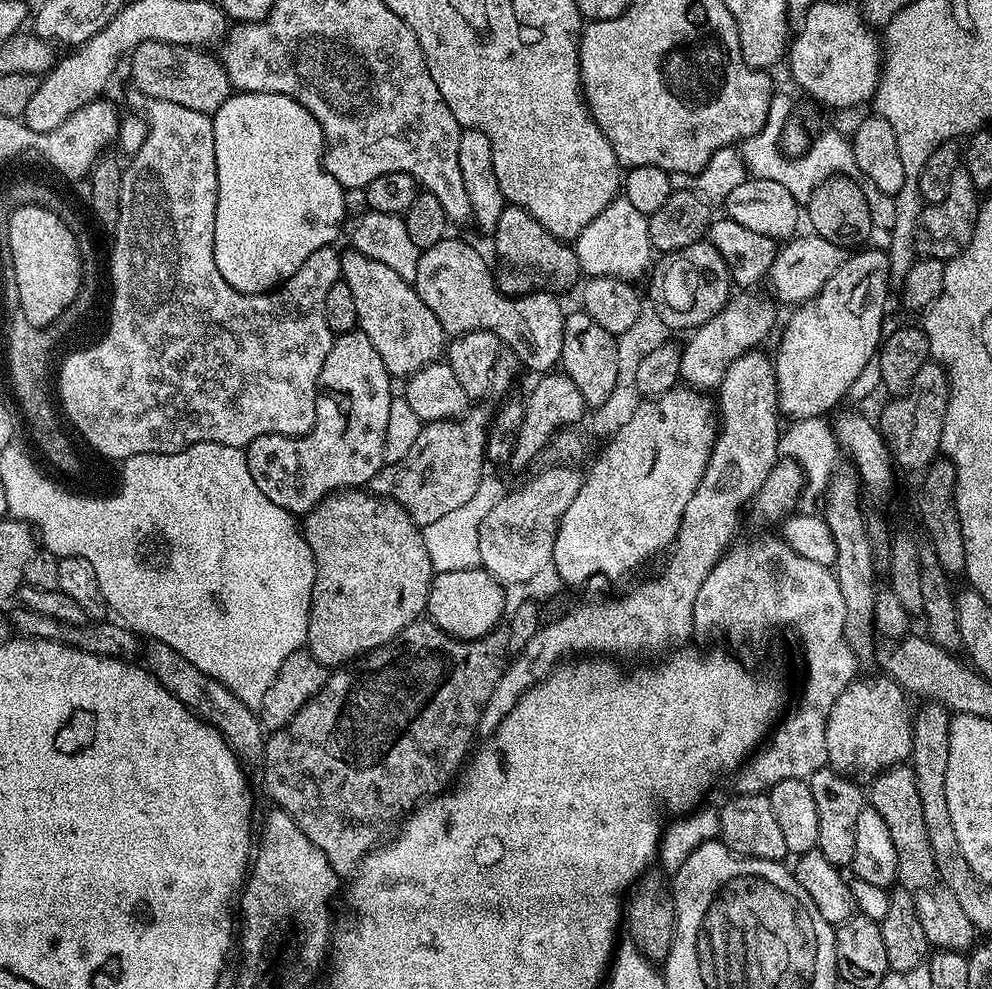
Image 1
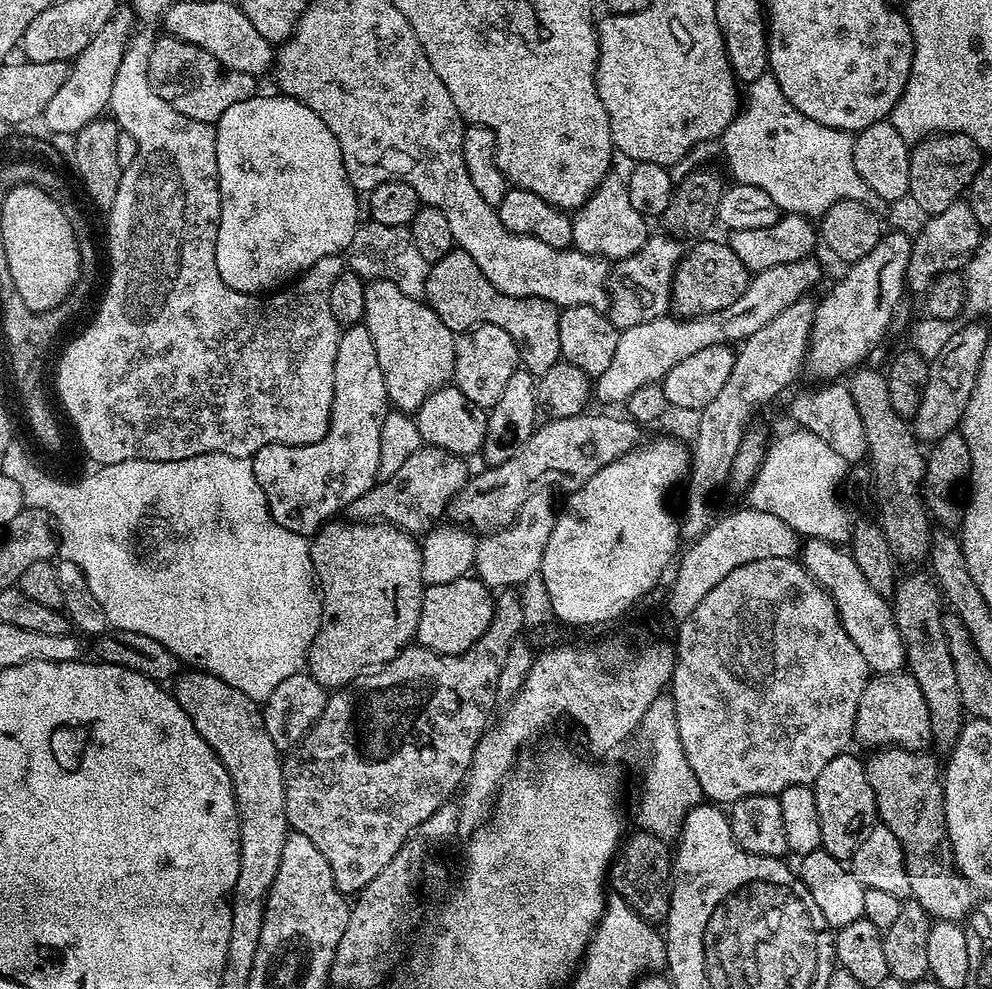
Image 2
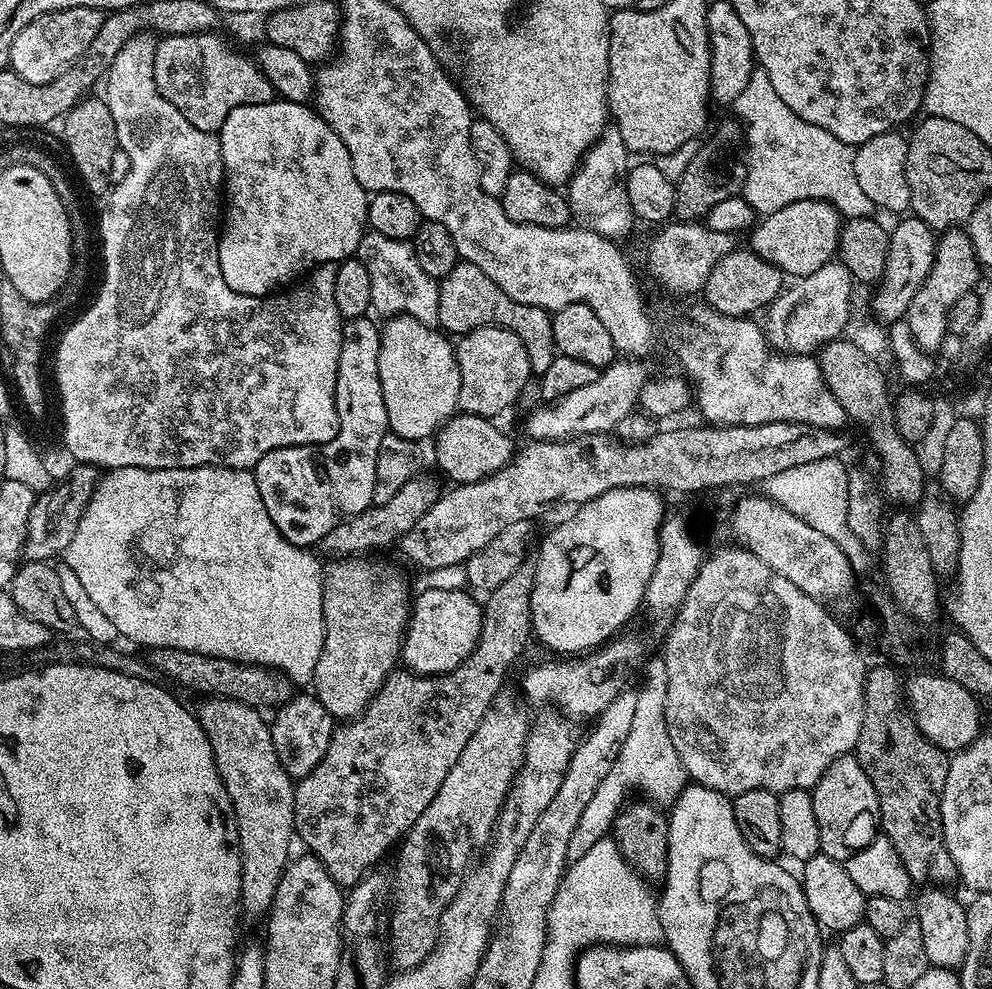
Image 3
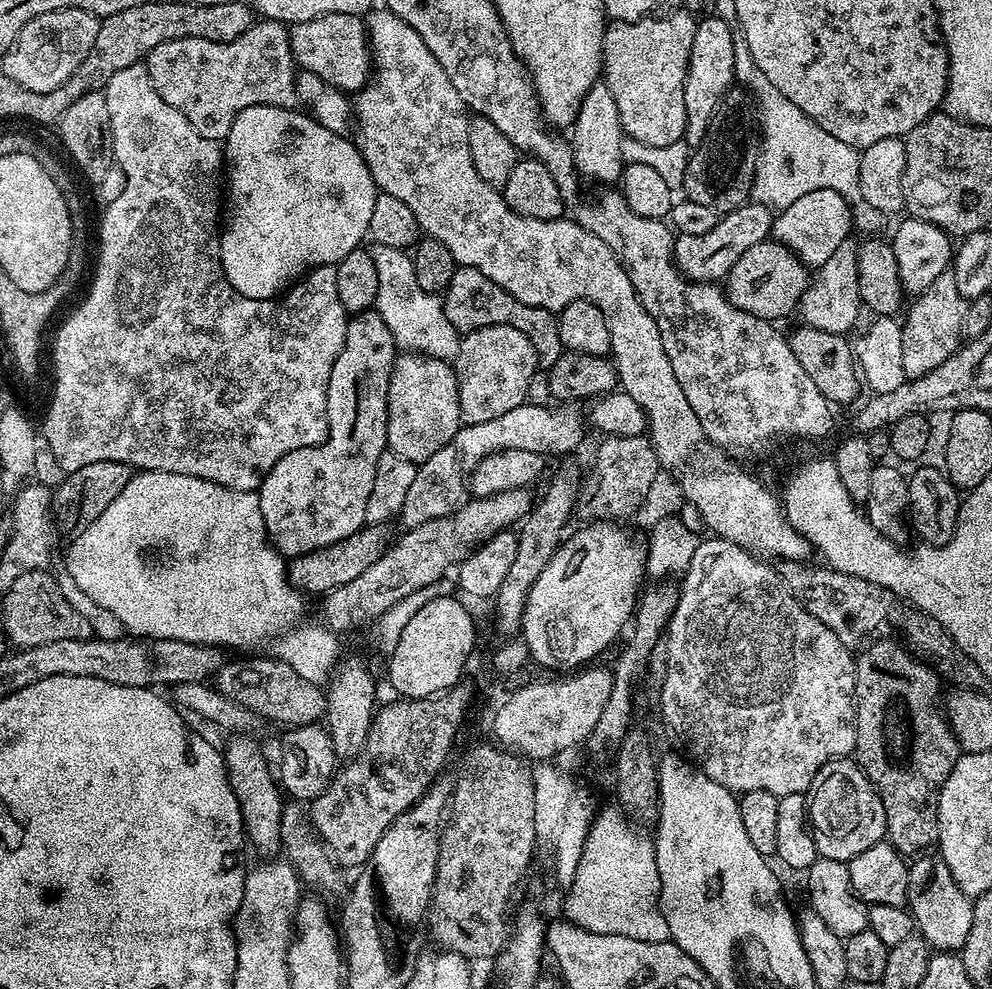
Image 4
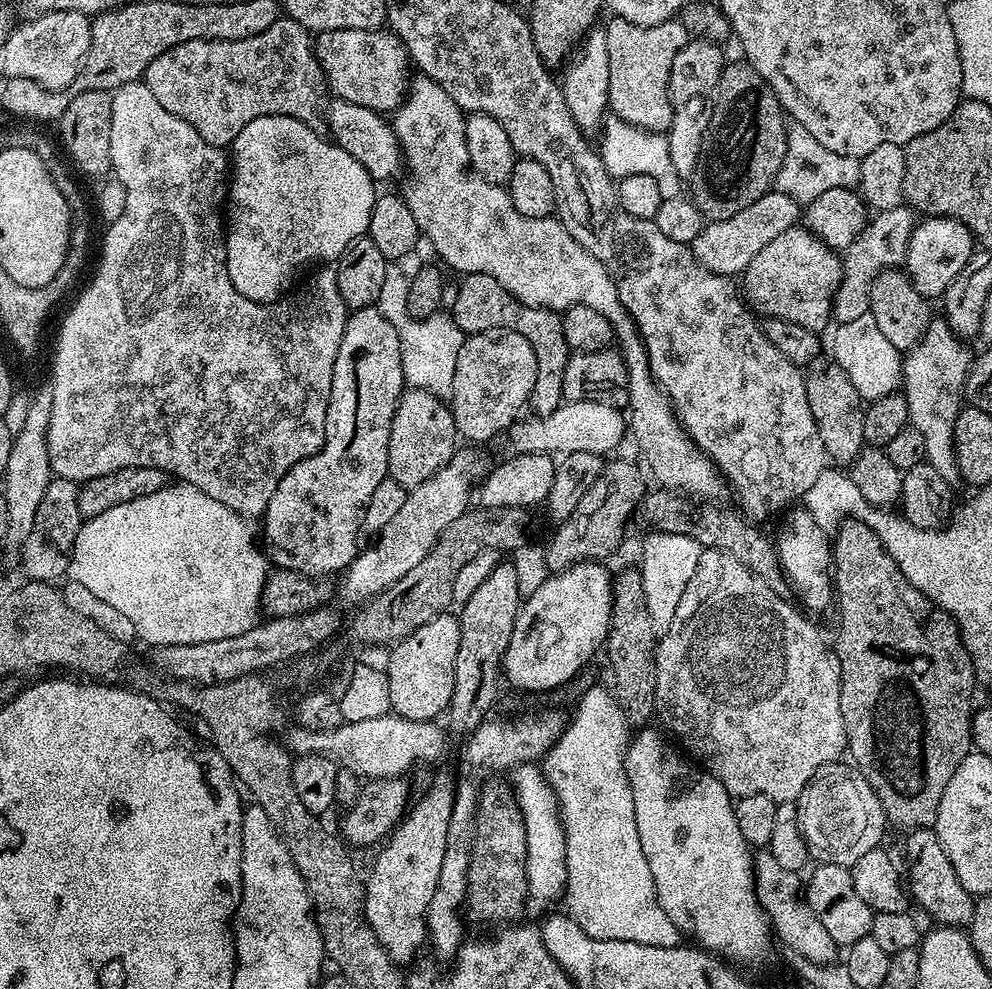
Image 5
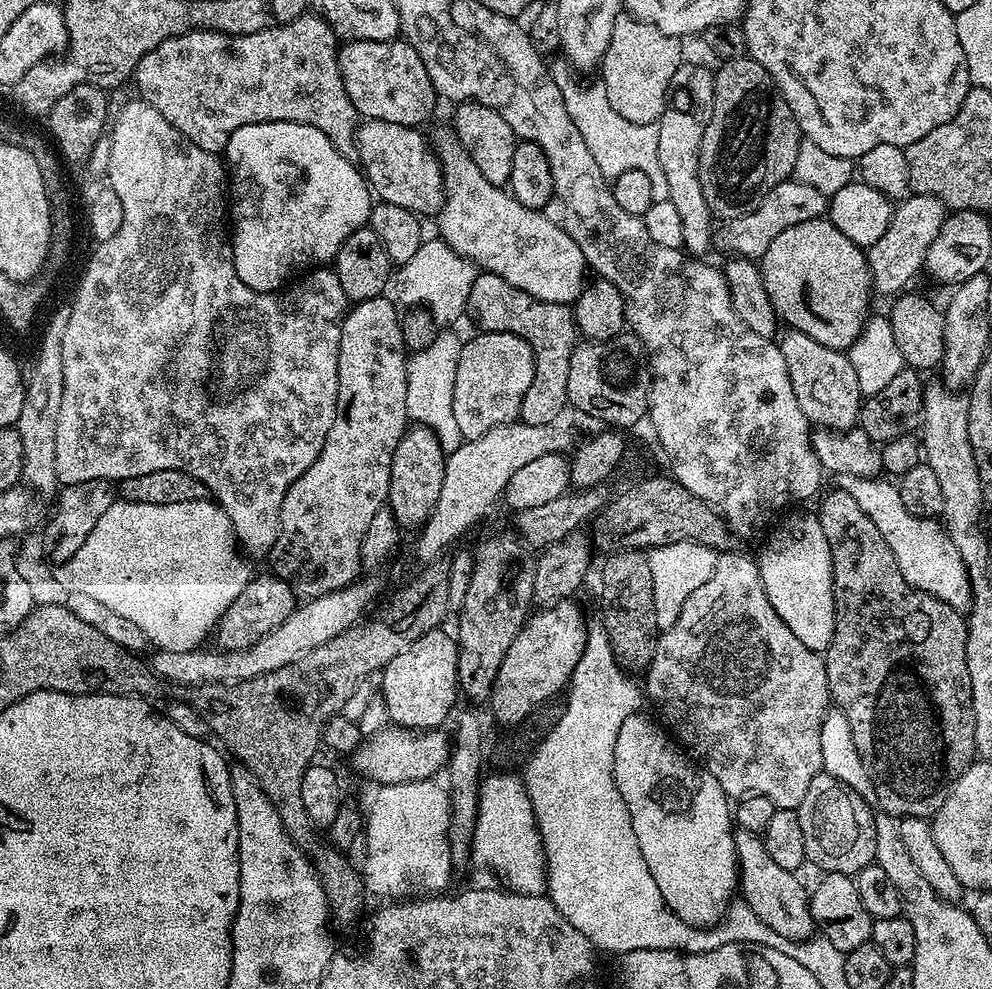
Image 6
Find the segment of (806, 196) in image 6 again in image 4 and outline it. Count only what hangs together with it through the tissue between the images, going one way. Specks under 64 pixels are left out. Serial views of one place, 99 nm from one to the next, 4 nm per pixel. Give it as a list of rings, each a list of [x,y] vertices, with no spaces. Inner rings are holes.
[[[749,202],[721,215],[714,230],[706,230],[706,234],[679,234],[674,240],[676,266],[687,280],[697,280],[699,284],[723,281],[734,262],[738,262],[738,258],[742,258],[750,246],[758,246],[758,242],[771,237],[773,219],[773,209]]]

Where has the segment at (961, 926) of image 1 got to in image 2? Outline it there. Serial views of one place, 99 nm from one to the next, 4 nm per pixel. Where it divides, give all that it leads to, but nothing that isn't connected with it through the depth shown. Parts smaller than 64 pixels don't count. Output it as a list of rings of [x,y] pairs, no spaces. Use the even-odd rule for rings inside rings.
[[[885,746],[867,757],[864,769],[866,778],[870,778],[870,790],[876,795],[879,823],[885,824],[890,834],[898,838],[898,846],[902,846],[911,899],[917,900],[933,921],[964,922],[974,907],[974,888],[960,875],[952,859],[944,813],[942,764],[928,755],[932,754]]]

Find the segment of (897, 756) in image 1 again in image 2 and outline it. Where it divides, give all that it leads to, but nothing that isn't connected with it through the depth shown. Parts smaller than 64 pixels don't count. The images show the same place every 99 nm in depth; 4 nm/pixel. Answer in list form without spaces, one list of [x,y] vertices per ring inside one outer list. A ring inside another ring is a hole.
[[[885,672],[869,679],[858,702],[854,740],[857,745],[865,744],[868,750],[891,746],[923,752],[933,747],[930,710],[926,710],[926,698],[922,698],[922,690],[911,672]]]

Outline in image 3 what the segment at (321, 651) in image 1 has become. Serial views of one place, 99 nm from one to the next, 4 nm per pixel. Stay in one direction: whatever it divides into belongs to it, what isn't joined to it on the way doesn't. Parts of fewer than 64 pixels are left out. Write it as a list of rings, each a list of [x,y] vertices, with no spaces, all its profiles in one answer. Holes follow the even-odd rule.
[[[336,558],[329,564],[332,565],[323,569],[324,645],[314,666],[310,688],[322,706],[326,706],[333,721],[347,722],[367,708],[401,659],[404,629],[408,627],[410,615],[410,584],[400,577],[398,569],[388,564],[379,564],[376,558]]]

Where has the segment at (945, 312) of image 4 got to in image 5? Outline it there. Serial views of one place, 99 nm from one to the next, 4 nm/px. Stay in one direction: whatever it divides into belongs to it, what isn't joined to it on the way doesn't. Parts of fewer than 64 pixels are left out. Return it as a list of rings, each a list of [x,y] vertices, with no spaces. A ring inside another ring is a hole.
[[[933,318],[926,330],[926,334],[922,334],[922,338],[918,343],[914,347],[909,348],[902,356],[902,394],[906,398],[910,427],[918,430],[918,434],[922,434],[922,442],[926,446],[924,451],[926,463],[934,466],[934,470],[938,470],[938,474],[942,474],[942,478],[946,478],[946,482],[953,486],[961,483],[960,470],[956,465],[954,426],[958,422],[958,414],[962,407],[962,393],[964,391],[964,383],[968,381],[968,370],[974,363],[973,353],[968,353],[968,348],[964,344],[967,343],[956,335],[956,332],[946,319]]]

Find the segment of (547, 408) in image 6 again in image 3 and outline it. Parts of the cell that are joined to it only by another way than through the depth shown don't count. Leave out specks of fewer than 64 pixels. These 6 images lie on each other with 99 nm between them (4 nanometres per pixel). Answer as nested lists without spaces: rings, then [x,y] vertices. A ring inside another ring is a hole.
[[[458,262],[454,270],[450,270],[450,274],[442,277],[438,283],[439,327],[445,333],[463,334],[484,328],[487,324],[497,324],[522,338],[522,346],[526,346],[533,373],[545,372],[550,362],[554,362],[558,354],[554,342],[554,326],[552,316],[545,308],[514,302],[514,298],[502,294],[502,290],[498,290],[498,286],[494,286],[494,282],[490,282],[490,278],[486,278],[486,274],[482,274],[482,270],[478,270],[478,266],[473,264]]]

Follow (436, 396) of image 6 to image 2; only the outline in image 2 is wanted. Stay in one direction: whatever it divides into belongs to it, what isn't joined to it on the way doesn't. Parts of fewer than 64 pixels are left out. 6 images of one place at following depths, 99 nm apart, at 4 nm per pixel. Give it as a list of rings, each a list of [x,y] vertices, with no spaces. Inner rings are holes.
[[[371,222],[361,223],[346,253],[346,264],[351,271],[363,276],[365,281],[389,280],[402,290],[402,294],[423,297],[424,287],[430,265],[422,254],[418,254],[418,246],[414,246],[412,234],[408,228],[398,226],[382,226]]]

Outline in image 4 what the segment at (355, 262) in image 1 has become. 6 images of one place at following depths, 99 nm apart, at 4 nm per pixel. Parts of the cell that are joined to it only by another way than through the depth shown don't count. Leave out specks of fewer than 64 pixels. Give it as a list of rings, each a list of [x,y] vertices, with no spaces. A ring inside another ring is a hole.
[[[404,352],[397,355],[392,365],[390,386],[388,387],[388,446],[387,451],[398,454],[411,464],[420,465],[430,454],[442,450],[450,438],[462,427],[460,403],[458,402],[458,382],[455,367],[447,360],[433,356],[421,356],[418,352]]]

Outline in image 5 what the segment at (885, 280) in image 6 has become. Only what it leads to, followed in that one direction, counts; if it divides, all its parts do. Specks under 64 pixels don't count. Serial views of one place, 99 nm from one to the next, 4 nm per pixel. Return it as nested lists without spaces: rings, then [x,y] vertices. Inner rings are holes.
[[[907,206],[876,212],[869,219],[862,234],[858,234],[858,238],[854,238],[854,242],[850,242],[850,246],[843,249],[844,277],[832,303],[832,315],[837,325],[853,322],[854,318],[869,313],[870,290],[874,282],[880,277],[881,272],[887,272],[890,268],[900,268],[907,261],[910,234],[917,223],[917,213]]]

